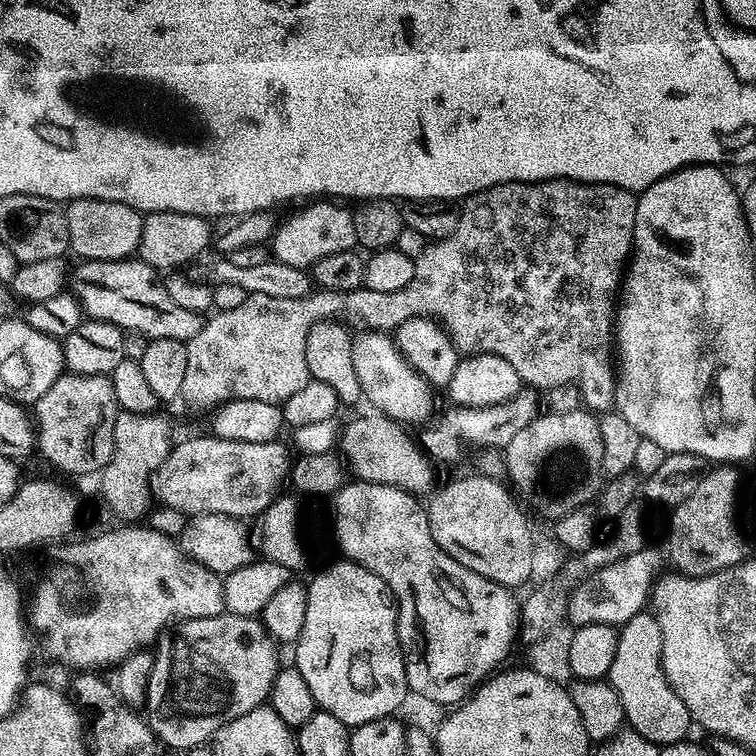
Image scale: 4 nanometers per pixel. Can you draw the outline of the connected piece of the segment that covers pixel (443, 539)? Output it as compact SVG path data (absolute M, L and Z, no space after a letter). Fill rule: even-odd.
M464 476L461 480L450 481L440 493L437 491L431 497L433 500L427 501L426 511L434 542L438 542L438 546L442 546L442 550L446 550L450 558L462 562L462 566L474 570L474 574L482 574L482 578L490 578L502 586L516 590L519 589L519 584L526 583L532 576L532 563L536 560L536 540L528 525L529 513L520 509L521 501L505 488L488 476Z

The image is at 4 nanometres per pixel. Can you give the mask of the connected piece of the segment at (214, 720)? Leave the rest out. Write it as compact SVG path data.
M194 616L181 624L184 625L177 630L173 640L171 631L165 630L154 641L154 666L148 682L146 721L161 745L169 744L172 748L187 750L204 744L218 729L226 726L226 722L242 718L242 714L261 707L267 701L278 671L278 645L254 616Z

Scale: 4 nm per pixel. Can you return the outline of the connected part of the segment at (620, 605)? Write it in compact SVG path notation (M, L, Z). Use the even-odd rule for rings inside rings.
M646 546L602 570L598 570L590 579L584 581L571 595L568 605L567 619L573 620L573 625L582 624L610 624L619 626L624 624L634 614L645 611L647 602L654 592L660 572L660 556Z

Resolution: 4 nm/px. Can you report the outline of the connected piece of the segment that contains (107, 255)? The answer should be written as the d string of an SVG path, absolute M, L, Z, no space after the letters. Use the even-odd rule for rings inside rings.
M78 198L67 201L63 205L66 214L66 227L70 230L70 242L68 243L71 255L80 257L81 261L97 260L98 262L114 262L115 260L127 260L135 257L140 251L142 242L142 226L144 216L136 208L122 202L102 200L100 198Z

